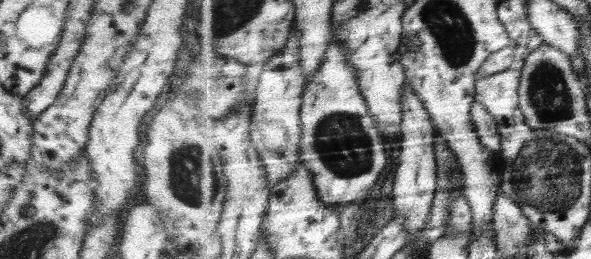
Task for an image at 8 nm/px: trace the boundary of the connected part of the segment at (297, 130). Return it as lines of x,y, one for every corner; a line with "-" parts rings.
294,28
288,44
281,53
278,53
269,63
258,70
261,83
257,90
255,103
254,128
252,140
259,149
267,172
270,175
270,187
280,184
288,176
297,171
301,160
303,143
302,108
304,95
309,85
309,75
303,67
303,31

